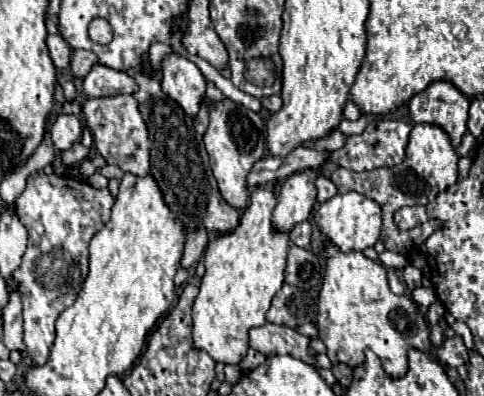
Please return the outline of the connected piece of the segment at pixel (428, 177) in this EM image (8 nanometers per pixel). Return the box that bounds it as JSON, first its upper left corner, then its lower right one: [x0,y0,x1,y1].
[329,125,457,255]

